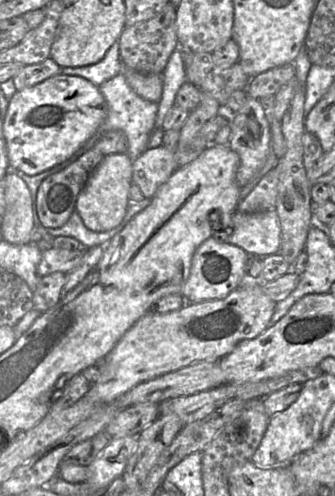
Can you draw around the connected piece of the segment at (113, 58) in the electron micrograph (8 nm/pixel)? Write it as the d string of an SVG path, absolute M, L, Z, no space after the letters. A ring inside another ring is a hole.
M118 40L110 47L100 62L84 67L65 67L62 70L62 74L84 78L99 87L107 80L120 74L121 70L122 60L120 58Z

